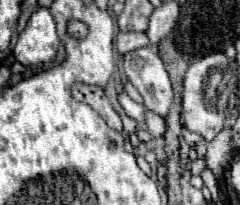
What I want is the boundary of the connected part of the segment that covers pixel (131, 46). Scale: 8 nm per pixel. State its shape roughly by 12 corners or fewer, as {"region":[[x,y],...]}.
{"region":[[120,32],[116,46],[120,54],[150,44],[146,32]]}

